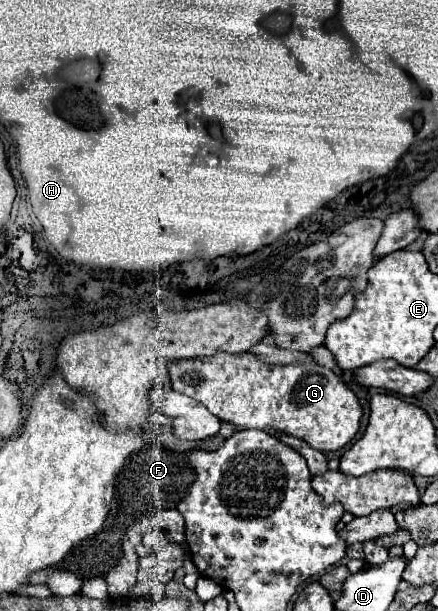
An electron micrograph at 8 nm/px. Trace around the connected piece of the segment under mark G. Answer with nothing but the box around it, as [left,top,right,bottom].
[169,352,363,452]

